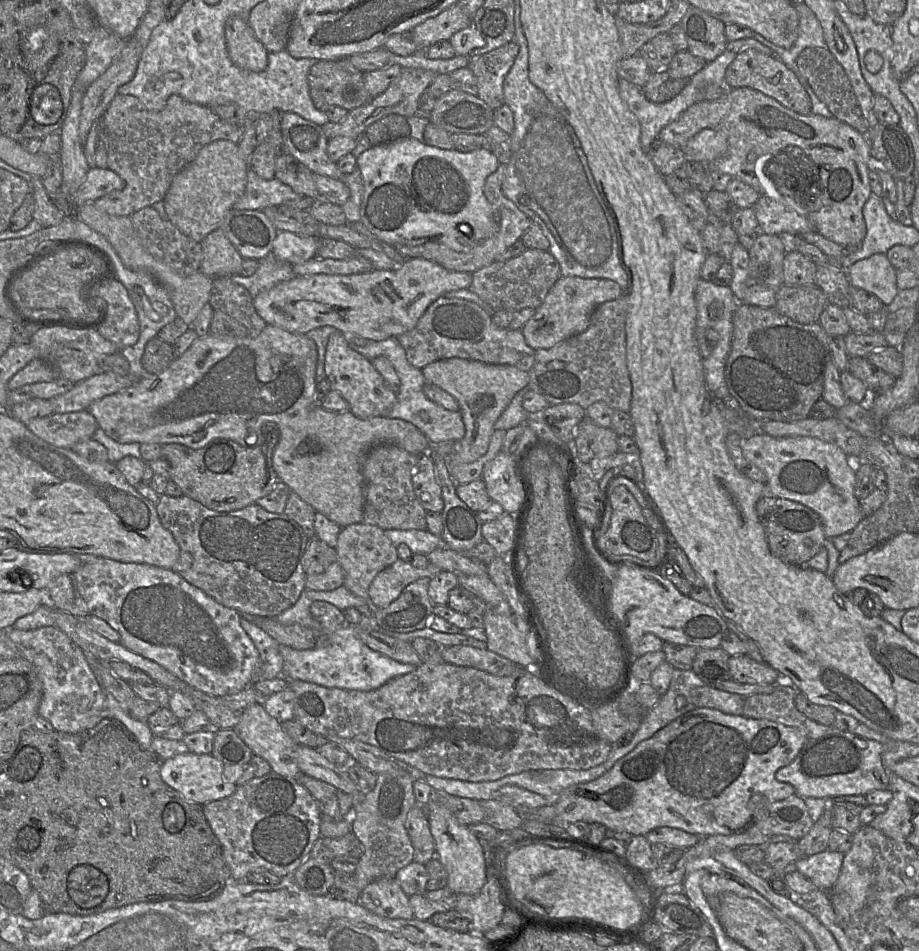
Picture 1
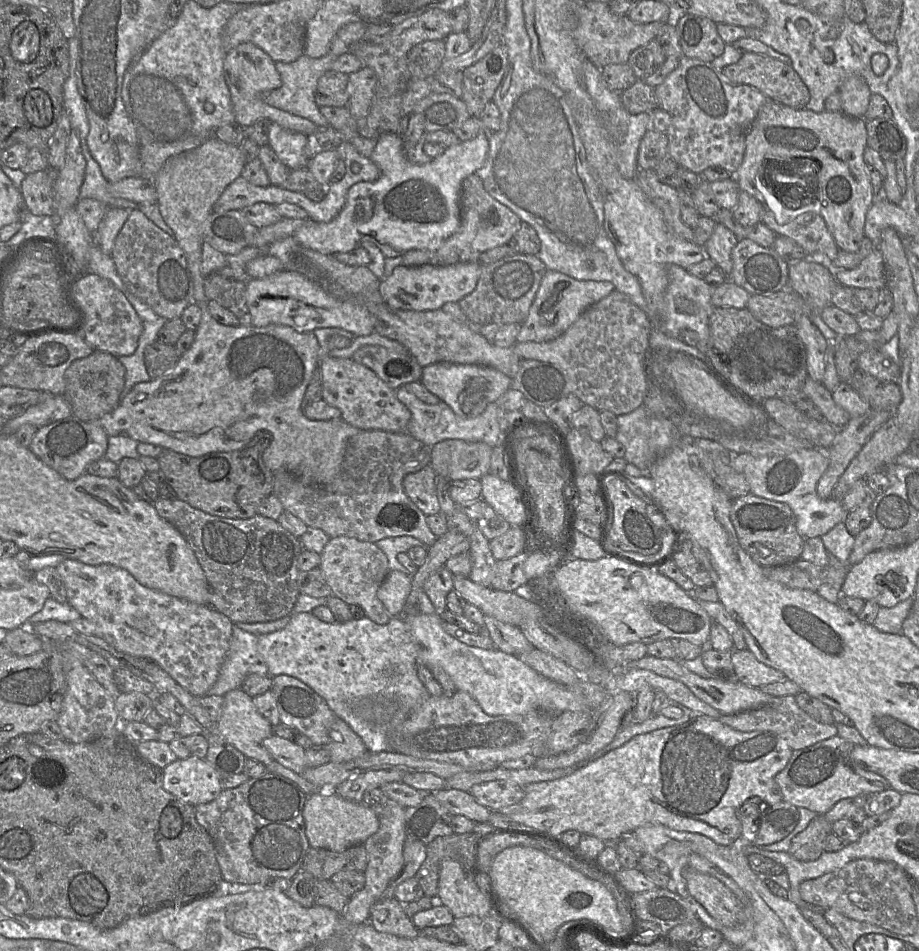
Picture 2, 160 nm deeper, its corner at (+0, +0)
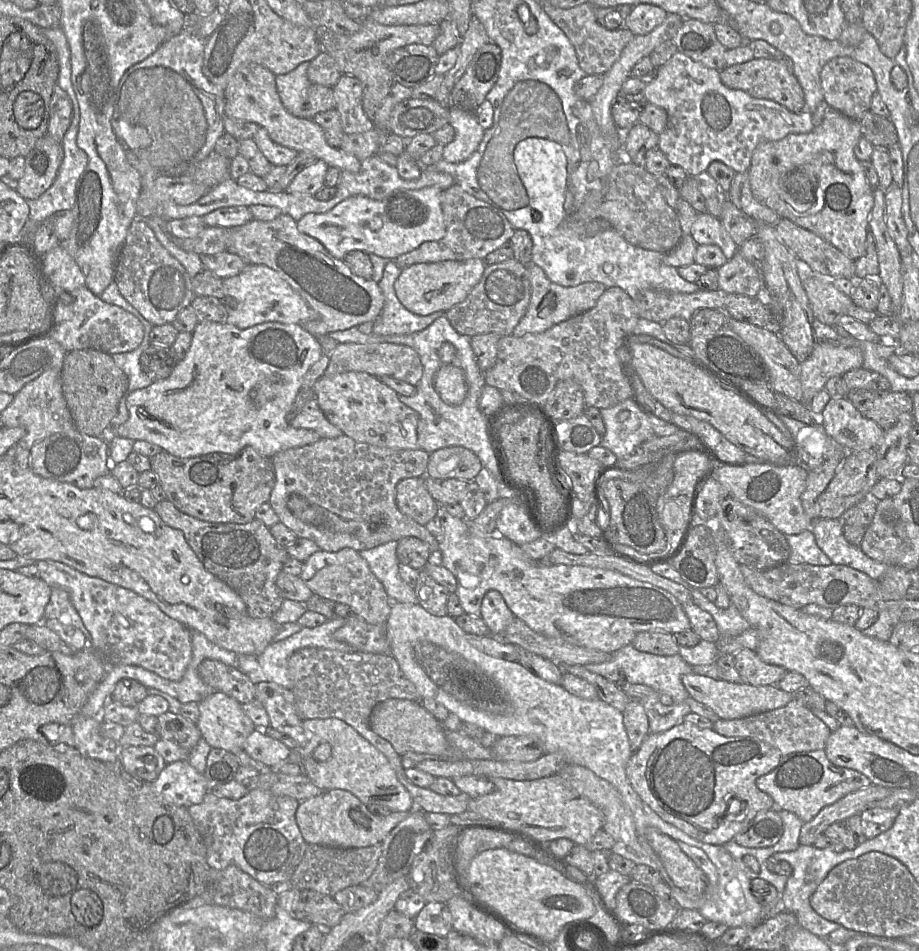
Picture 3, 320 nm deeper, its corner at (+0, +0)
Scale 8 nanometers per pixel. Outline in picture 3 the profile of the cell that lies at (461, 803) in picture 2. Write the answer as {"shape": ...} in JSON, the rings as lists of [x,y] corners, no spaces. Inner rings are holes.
{"shape":[[[302,648],[295,651],[288,660],[288,676],[293,682],[291,689],[295,697],[298,717],[304,720],[337,718],[353,727],[363,738],[379,750],[394,769],[399,782],[411,795],[414,808],[425,813],[460,814],[468,810],[470,797],[461,792],[457,796],[441,795],[430,788],[419,787],[405,775],[402,758],[392,744],[376,734],[370,727],[373,708],[388,699],[406,699],[421,702],[414,684],[408,680],[390,654],[366,652],[344,652],[323,648]]]}

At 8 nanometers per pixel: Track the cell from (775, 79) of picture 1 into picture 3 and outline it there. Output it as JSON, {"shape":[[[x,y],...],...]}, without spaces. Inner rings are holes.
{"shape":[[[754,58],[725,67],[720,71],[720,78],[727,88],[742,90],[754,98],[774,101],[790,112],[799,113],[806,109],[803,89],[789,65],[782,60]]]}

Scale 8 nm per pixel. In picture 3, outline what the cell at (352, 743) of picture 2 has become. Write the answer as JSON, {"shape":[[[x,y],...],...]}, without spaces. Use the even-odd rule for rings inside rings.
{"shape":[[[327,718],[304,720],[303,728],[307,737],[306,744],[300,746],[303,771],[322,791],[346,790],[365,805],[379,804],[390,812],[417,809],[387,758],[353,727],[340,719]]]}

